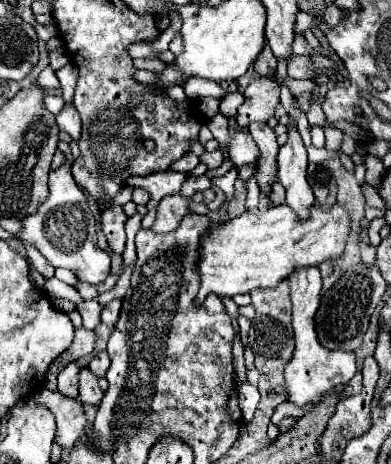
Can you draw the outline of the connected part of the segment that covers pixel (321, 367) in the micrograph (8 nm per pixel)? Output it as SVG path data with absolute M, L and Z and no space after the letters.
M317 266L297 268L289 274L291 284L291 302L293 302L293 332L295 332L295 354L285 368L287 392L289 402L303 406L309 402L317 402L323 394L343 388L355 376L355 354L343 350L327 350L319 344L315 334L313 316L319 308L319 294L321 294L321 274Z

